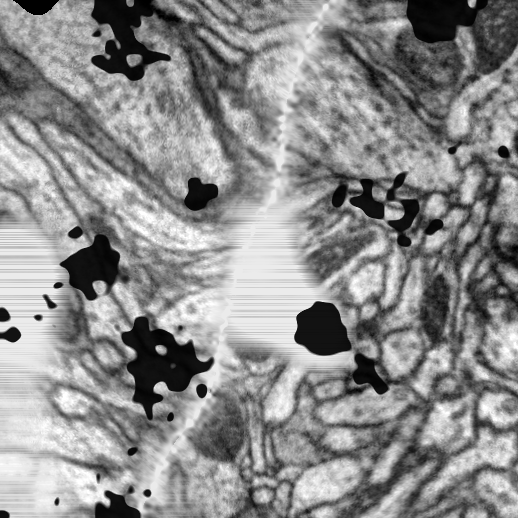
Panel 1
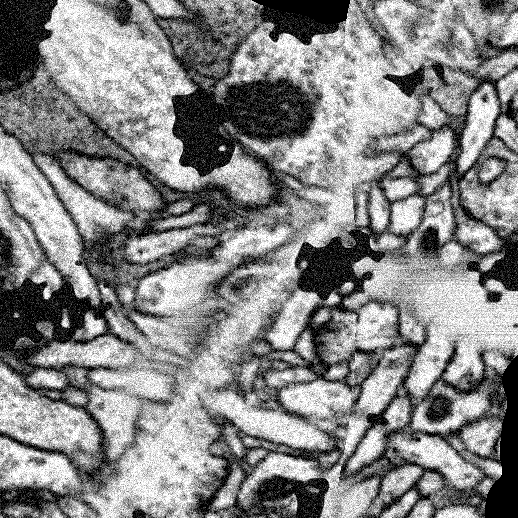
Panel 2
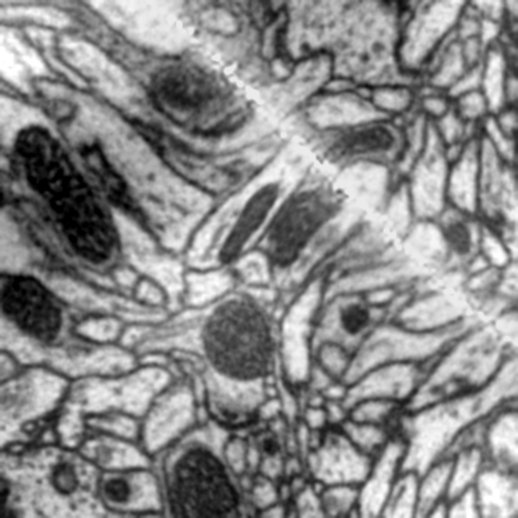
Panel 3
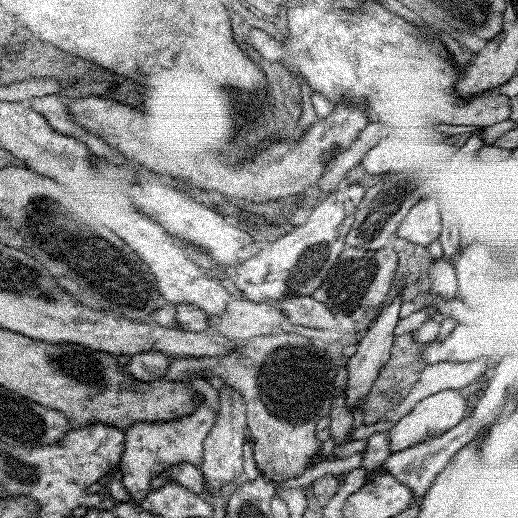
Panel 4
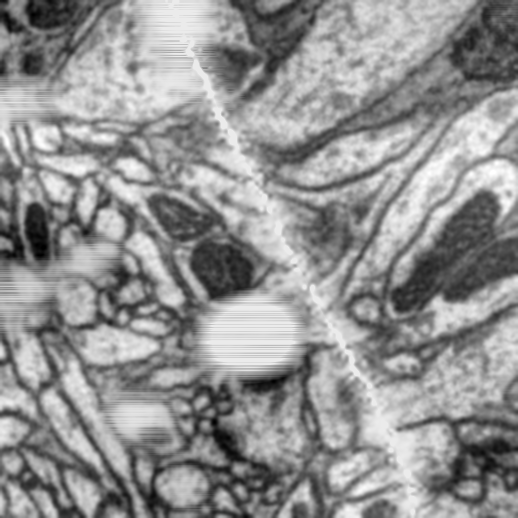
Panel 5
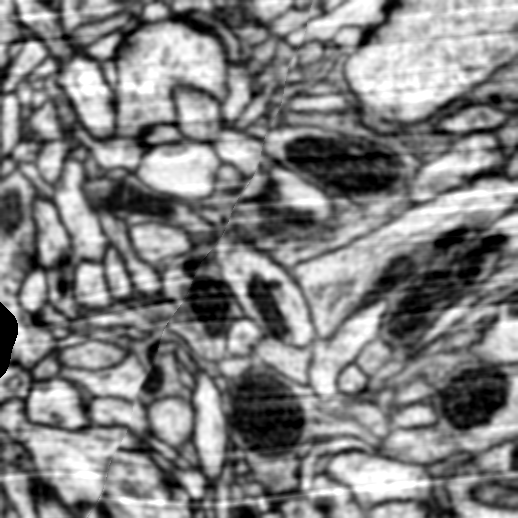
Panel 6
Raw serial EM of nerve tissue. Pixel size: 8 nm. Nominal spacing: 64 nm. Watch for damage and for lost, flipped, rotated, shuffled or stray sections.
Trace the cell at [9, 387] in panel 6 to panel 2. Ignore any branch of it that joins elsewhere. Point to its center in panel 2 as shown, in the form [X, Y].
[465, 373]

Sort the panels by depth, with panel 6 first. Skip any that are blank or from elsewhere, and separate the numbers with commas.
6, 3, 4, 1, 5, 2

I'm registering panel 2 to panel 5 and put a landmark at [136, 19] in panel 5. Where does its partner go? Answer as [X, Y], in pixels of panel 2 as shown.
[335, 87]

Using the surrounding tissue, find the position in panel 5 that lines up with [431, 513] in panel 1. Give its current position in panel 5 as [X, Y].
[52, 461]

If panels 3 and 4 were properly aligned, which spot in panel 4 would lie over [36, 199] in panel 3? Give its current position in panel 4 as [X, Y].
[61, 268]

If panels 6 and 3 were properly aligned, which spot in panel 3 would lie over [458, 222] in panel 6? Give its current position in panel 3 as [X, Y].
[79, 121]

